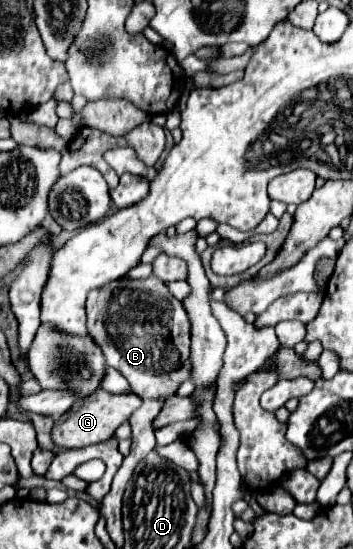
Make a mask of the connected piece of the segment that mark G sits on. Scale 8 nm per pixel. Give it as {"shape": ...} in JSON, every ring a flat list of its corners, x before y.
{"shape":[[97,389,93,395,89,395,83,401,75,401,73,407,63,413,53,429,51,429,51,437,53,437,53,445,55,447,63,447,63,449,83,449,101,441,107,441,115,435,117,427,127,421,135,409,141,407,141,399,135,397,133,393,129,395,111,395,103,389]]}

